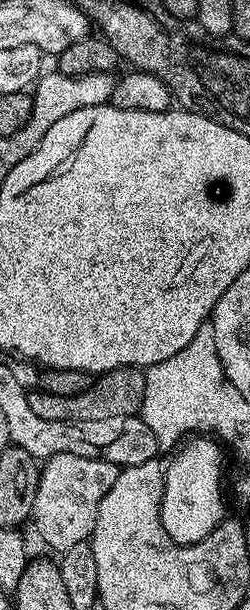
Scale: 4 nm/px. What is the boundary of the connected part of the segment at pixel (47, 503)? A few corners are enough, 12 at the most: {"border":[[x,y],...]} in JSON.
{"border":[[113,462],[43,463],[31,521],[55,552],[89,541]]}

